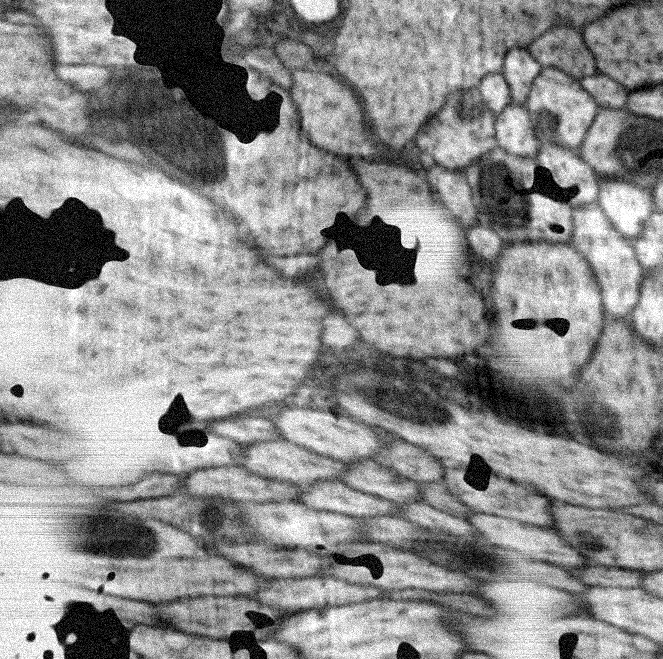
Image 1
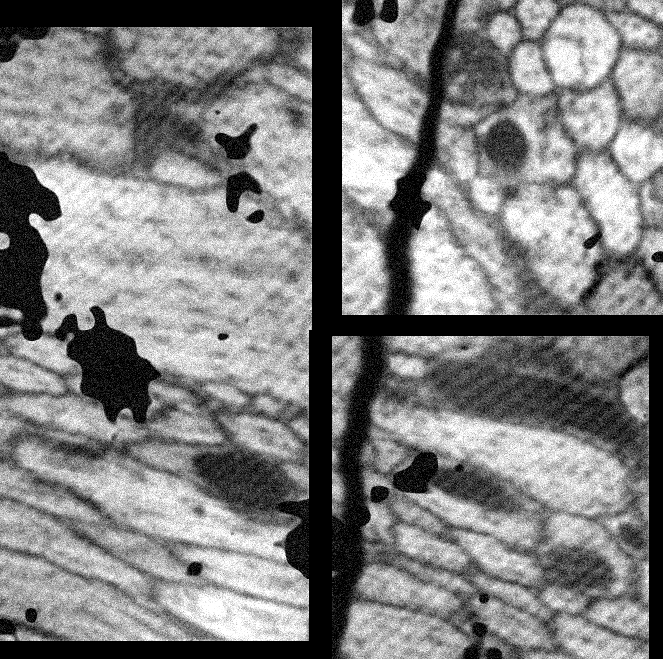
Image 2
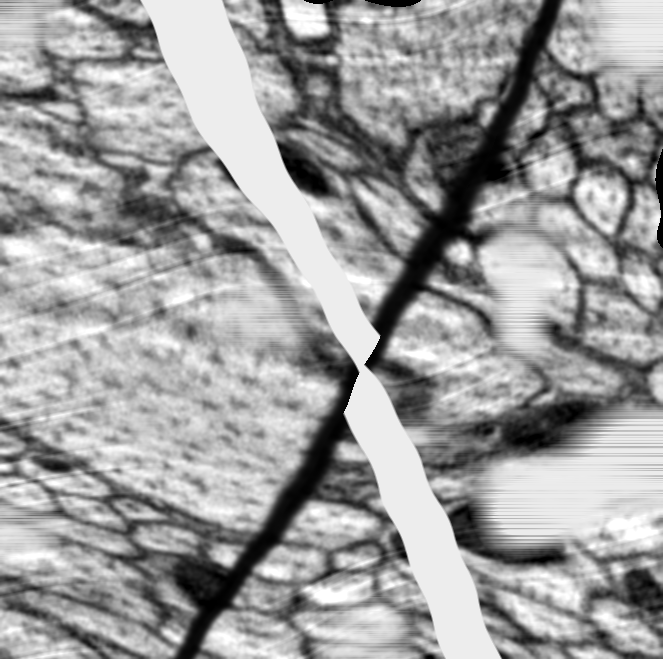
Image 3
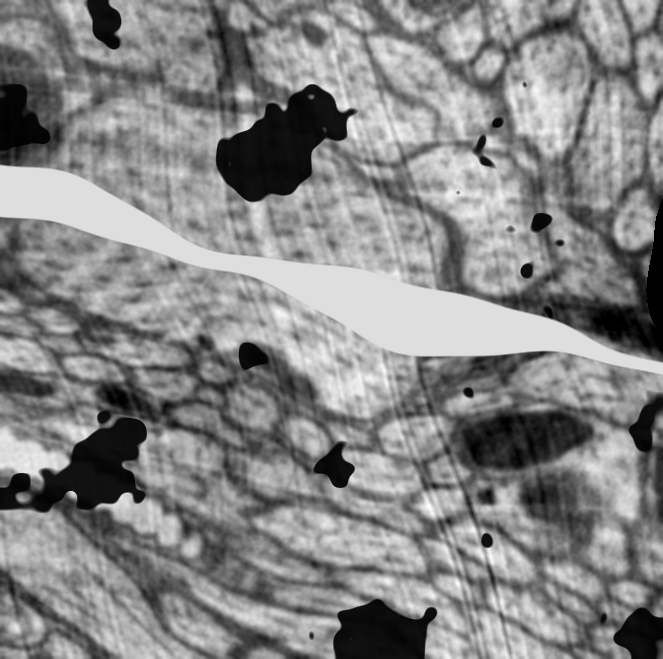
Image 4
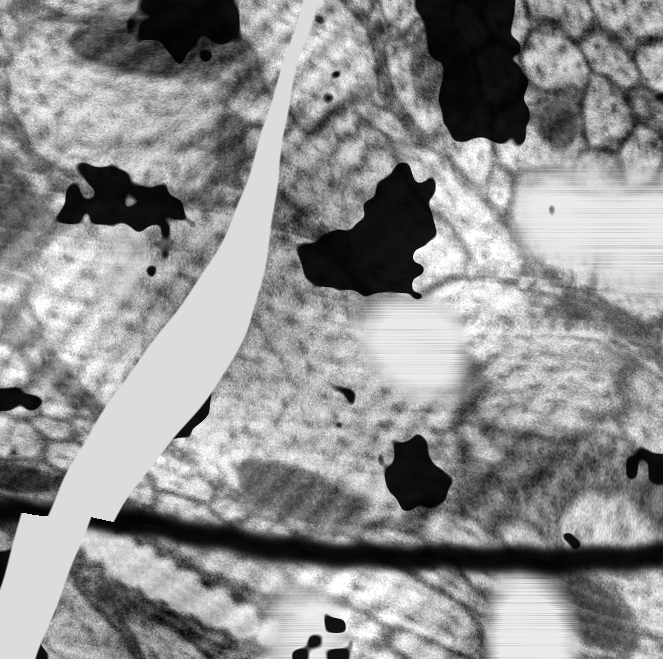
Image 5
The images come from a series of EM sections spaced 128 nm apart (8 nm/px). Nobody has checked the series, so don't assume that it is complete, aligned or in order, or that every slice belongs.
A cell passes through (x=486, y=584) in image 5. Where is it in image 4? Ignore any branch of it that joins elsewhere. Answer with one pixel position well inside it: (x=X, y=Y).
(x=435, y=504)

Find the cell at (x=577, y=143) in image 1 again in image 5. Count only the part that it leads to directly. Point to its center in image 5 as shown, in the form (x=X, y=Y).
(x=553, y=63)

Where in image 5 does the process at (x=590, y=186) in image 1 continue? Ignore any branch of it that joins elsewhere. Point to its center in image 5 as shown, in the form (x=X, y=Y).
(x=607, y=114)

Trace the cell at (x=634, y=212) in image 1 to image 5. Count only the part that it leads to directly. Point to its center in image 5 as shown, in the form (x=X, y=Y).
(x=642, y=156)

